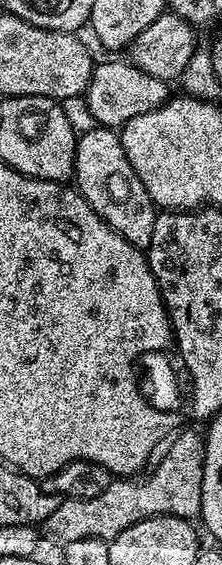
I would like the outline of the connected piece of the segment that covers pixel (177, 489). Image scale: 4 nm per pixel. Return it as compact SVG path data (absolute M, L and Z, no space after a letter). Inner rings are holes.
M194 431L176 435L169 440L171 443L166 456L149 468L150 475L114 477L111 478L108 487L96 497L62 499L52 512L52 517L46 519L44 530L58 542L58 545L65 545L70 541L84 538L109 541L124 533L124 529L157 515L175 515L181 519L197 520L202 514L200 485L204 466L204 439L199 432L197 435Z

